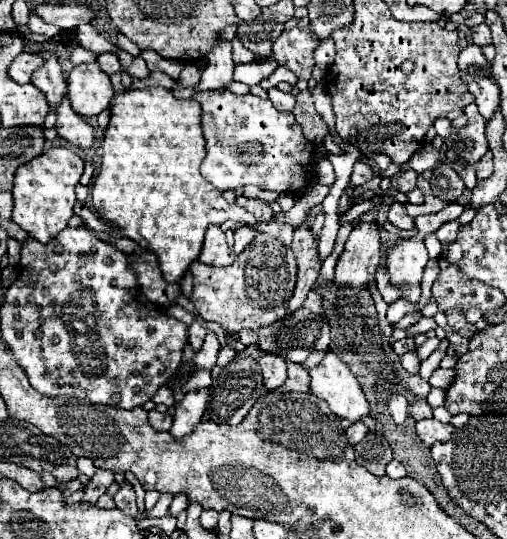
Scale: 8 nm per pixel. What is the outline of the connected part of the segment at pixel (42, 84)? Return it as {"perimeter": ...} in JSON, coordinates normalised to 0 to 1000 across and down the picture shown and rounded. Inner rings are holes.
{"perimeter":[[[79,95],[75,102],[87,109],[87,121],[63,135],[63,158],[75,161],[91,176],[99,199],[110,202],[114,187],[130,176],[130,150],[122,143],[122,128],[107,98]]]}

